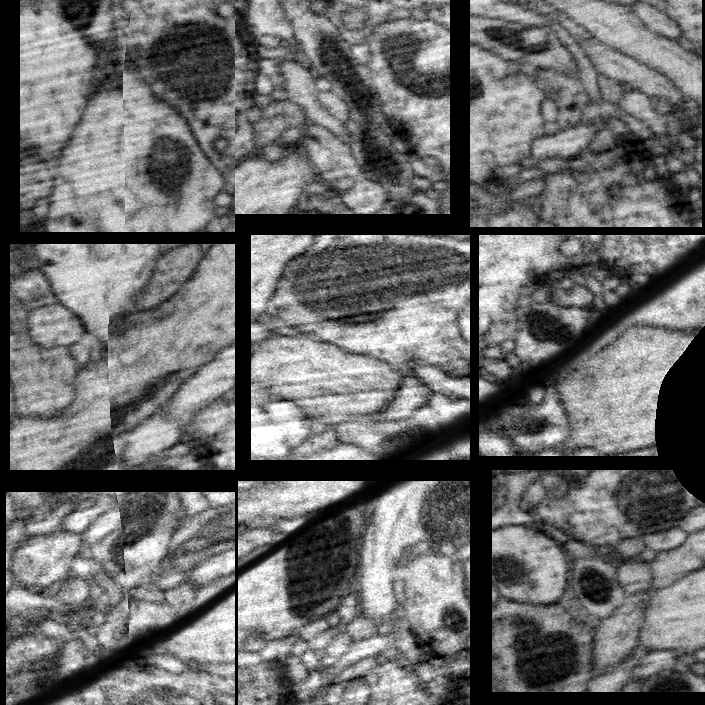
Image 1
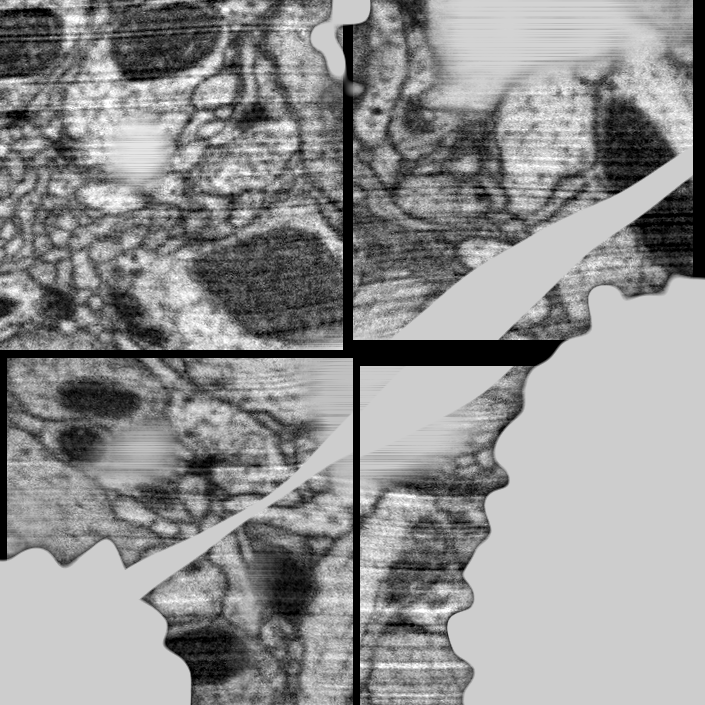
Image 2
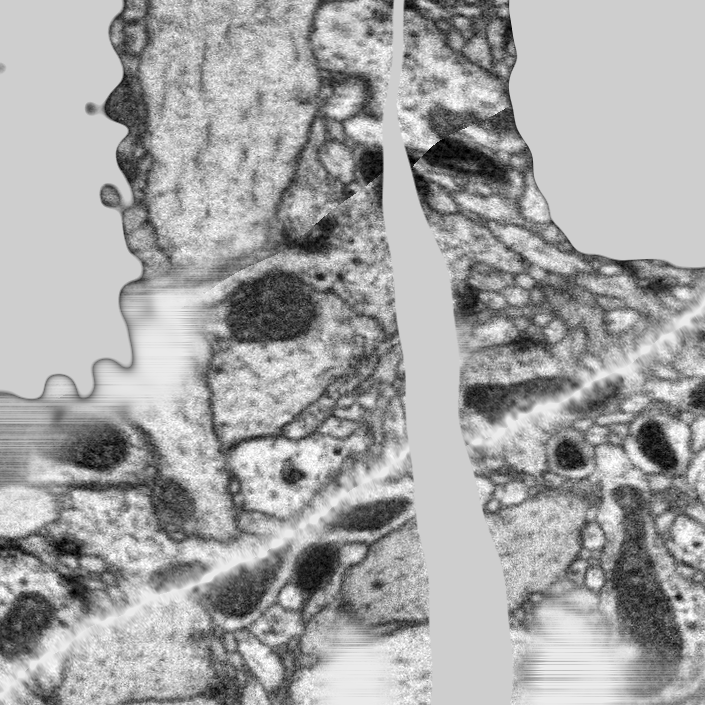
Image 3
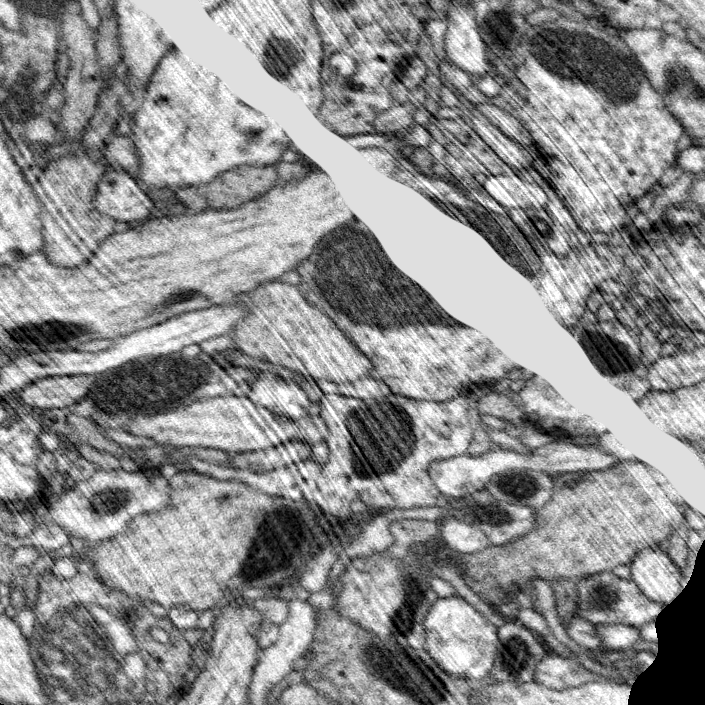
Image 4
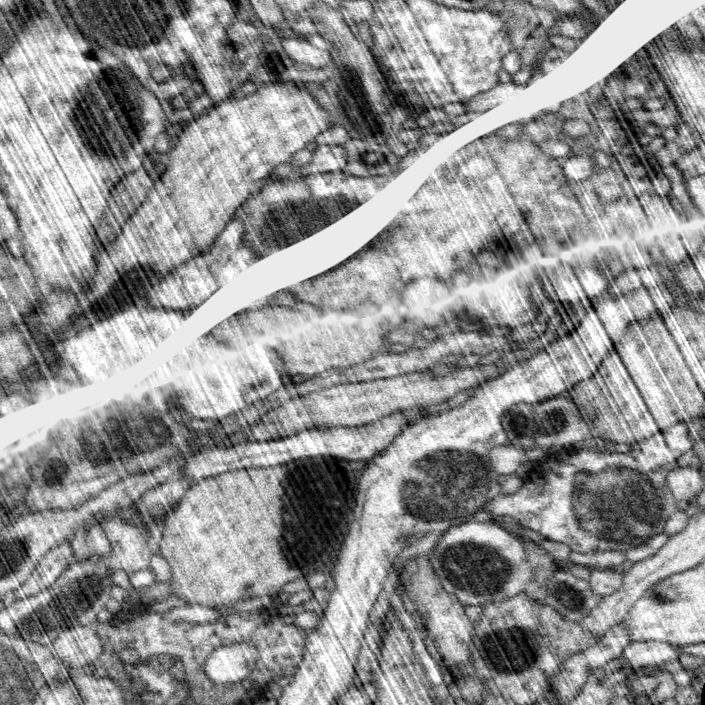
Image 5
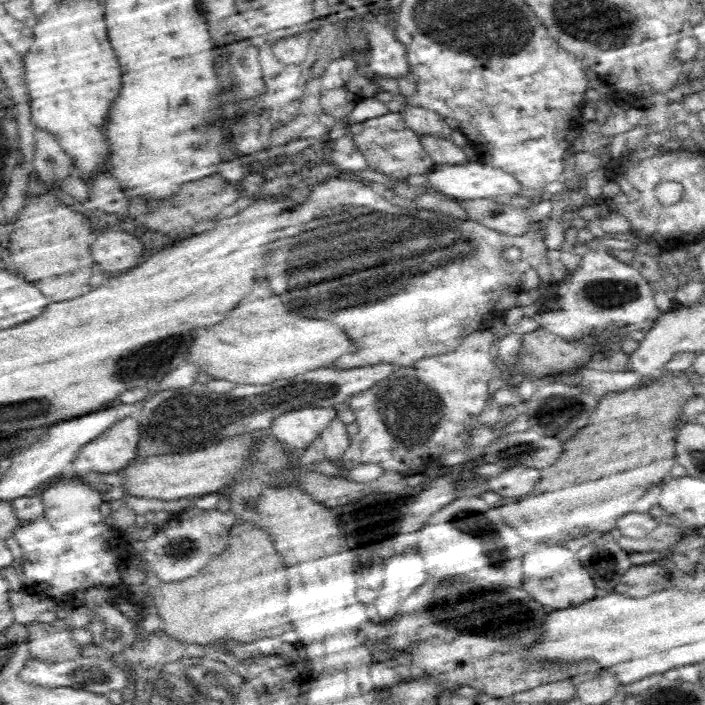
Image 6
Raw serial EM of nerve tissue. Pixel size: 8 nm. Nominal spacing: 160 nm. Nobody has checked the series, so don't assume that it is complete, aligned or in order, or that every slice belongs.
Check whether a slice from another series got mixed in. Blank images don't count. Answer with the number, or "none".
none

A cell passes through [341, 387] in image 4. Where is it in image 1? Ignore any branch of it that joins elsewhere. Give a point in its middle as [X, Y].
[414, 391]

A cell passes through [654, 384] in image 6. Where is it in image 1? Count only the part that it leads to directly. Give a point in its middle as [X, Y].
[652, 381]

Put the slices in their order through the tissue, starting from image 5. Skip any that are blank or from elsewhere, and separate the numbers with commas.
5, 1, 4, 6, 2, 3

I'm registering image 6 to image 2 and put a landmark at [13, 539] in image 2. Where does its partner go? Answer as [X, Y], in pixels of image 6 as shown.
[625, 517]

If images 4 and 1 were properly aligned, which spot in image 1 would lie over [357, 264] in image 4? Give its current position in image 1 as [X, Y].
[317, 273]

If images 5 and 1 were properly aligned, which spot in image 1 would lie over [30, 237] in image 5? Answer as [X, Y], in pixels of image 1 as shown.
[79, 339]

